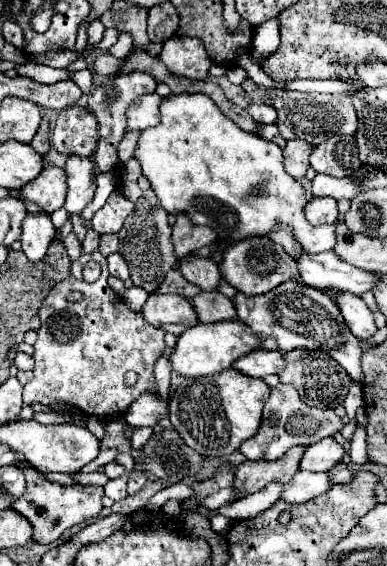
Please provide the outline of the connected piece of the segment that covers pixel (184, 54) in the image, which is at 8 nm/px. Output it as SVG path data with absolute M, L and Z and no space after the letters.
M174 36L164 42L160 60L172 74L186 76L192 80L204 80L208 76L208 68L212 66L204 44L198 38L188 36Z

